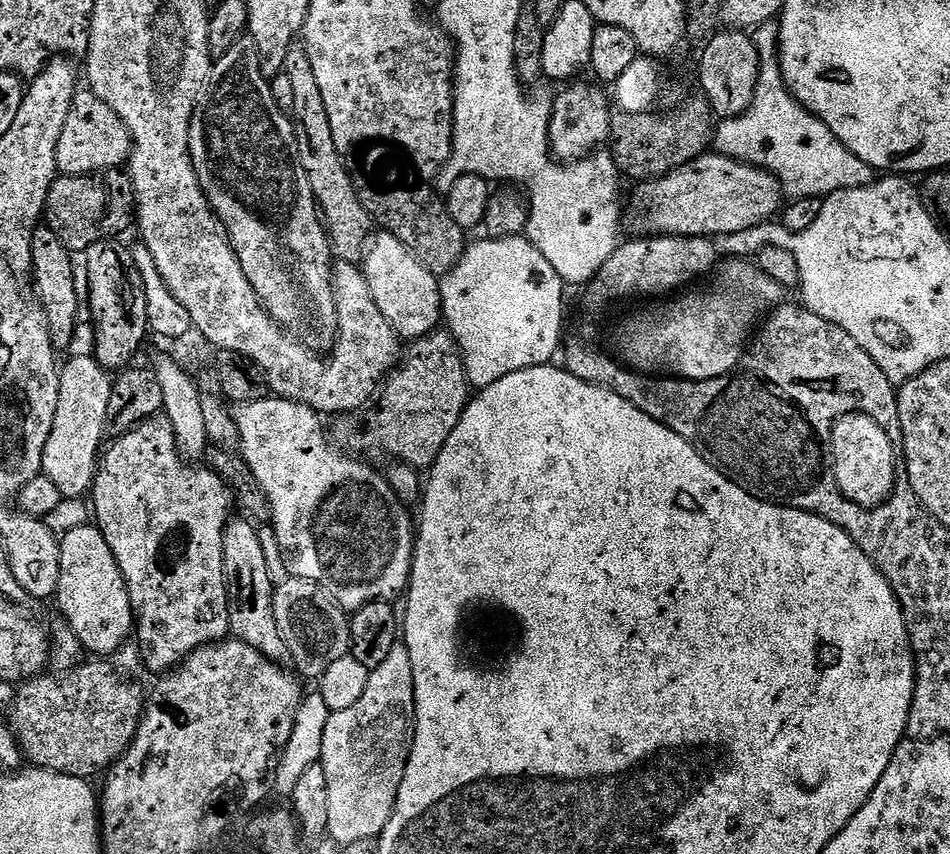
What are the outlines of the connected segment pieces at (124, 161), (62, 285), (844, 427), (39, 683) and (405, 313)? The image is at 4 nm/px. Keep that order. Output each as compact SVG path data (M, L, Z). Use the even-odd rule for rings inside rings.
M77 91L76 101L67 118L67 126L59 139L56 151L57 171L65 176L89 176L110 172L119 169L116 167L120 165L127 165L133 149L132 136L116 117L114 110L106 106L92 91Z
M46 224L37 225L32 232L32 250L30 261L34 268L34 278L40 294L40 306L44 309L48 329L51 330L51 342L58 352L68 349L76 336L78 306L82 300L76 292L76 274L74 272L73 255Z
M859 414L841 415L832 428L832 452L830 448L830 460L834 465L836 485L845 500L853 500L858 506L866 509L874 509L889 503L892 491L896 488L896 456L898 460L898 448L892 445L888 432L876 420Z
M87 666L67 674L41 674L19 685L10 709L12 731L25 757L32 759L35 767L45 772L67 776L93 778L100 771L111 769L138 735L140 721L146 711L146 696L132 684L127 684L121 673L95 672Z
M386 231L379 235L376 241L371 241L366 252L368 261L362 264L374 302L398 337L408 339L408 342L422 340L435 333L442 324L440 280L398 238Z

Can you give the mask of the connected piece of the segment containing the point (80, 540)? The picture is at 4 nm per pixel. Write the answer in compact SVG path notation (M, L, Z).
M91 523L78 526L77 529L66 533L60 543L61 577L58 578L55 603L60 603L60 612L66 623L72 627L74 634L80 639L80 645L89 653L97 652L100 656L115 657L121 651L120 647L127 642L128 636L134 632L134 613L132 611L132 596L124 581L122 570L118 570L118 562L100 533L99 528Z

